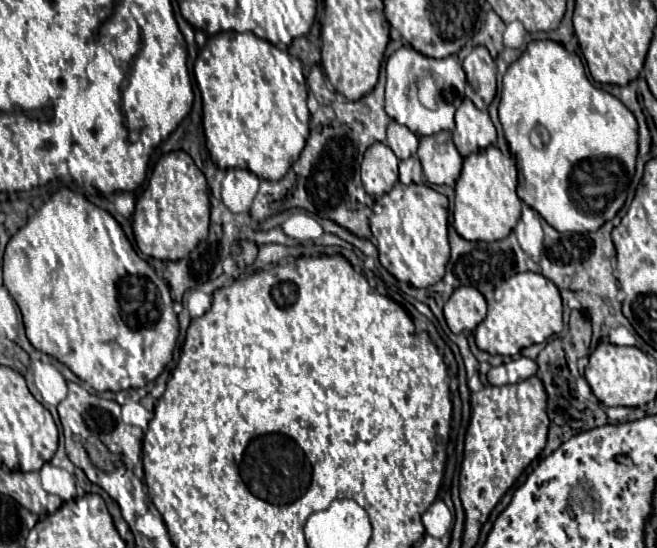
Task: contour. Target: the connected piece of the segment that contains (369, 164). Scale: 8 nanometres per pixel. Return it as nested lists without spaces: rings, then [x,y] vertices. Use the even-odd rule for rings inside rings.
[[[374,143],[362,161],[362,183],[368,195],[380,197],[398,181],[398,159],[384,143]]]

